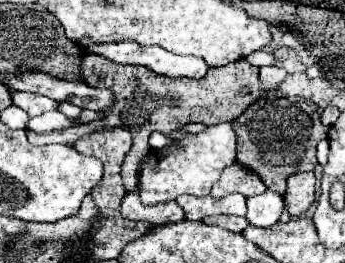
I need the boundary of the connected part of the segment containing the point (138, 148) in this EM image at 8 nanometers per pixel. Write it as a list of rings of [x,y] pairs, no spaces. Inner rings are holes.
[[[85,54],[83,62],[81,62],[81,80],[87,86],[99,86],[99,88],[113,90],[115,106],[107,108],[103,118],[93,120],[89,124],[69,126],[65,130],[53,130],[53,132],[43,132],[43,134],[27,132],[27,138],[31,144],[37,144],[37,146],[43,146],[43,144],[73,146],[75,140],[79,140],[81,136],[91,134],[99,128],[121,126],[121,128],[129,130],[133,136],[133,146],[131,146],[129,154],[125,156],[123,170],[121,170],[125,192],[131,192],[137,188],[139,168],[141,168],[141,160],[149,152],[147,140],[149,140],[151,132],[173,132],[179,126],[189,124],[189,122],[201,122],[207,126],[231,122],[255,100],[267,96],[267,90],[263,90],[261,80],[259,80],[259,68],[247,64],[245,60],[231,62],[221,68],[209,68],[207,76],[203,76],[201,80],[193,80],[193,78],[167,78],[167,76],[159,76],[143,66],[121,66],[121,64],[115,64],[97,54]],[[241,86],[249,86],[251,94],[249,96],[239,94]]]

